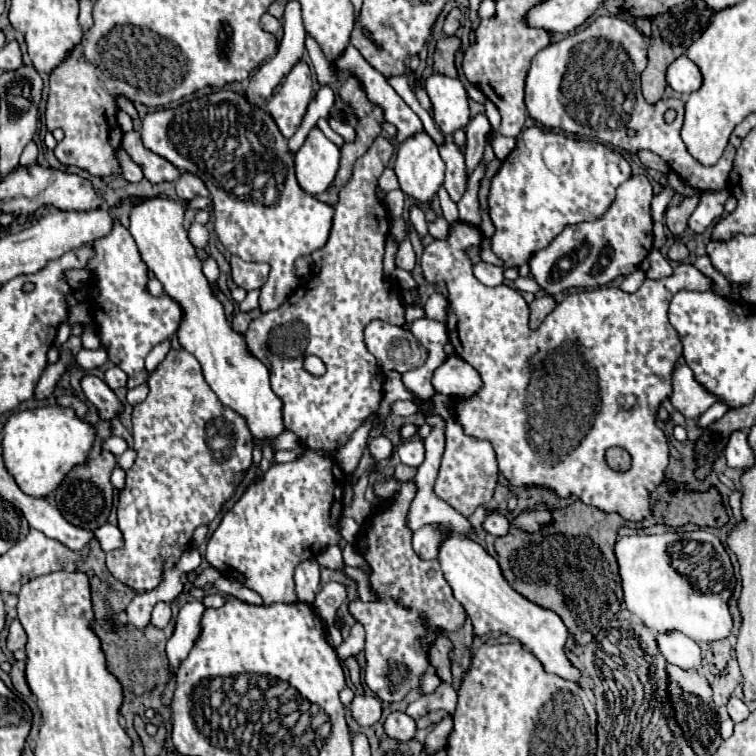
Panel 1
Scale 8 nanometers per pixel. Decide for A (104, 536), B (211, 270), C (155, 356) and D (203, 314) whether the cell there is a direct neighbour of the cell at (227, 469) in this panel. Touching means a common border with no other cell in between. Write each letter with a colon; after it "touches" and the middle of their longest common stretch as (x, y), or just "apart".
A: touches (123, 539)
B: apart
C: touches (160, 363)
D: touches (216, 394)

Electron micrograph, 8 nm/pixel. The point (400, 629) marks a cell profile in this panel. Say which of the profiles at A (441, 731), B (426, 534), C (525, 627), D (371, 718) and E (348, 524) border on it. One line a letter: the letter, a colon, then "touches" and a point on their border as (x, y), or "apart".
A: apart
B: touches (416, 553)
C: touches (451, 588)
D: touches (379, 699)
E: touches (358, 534)

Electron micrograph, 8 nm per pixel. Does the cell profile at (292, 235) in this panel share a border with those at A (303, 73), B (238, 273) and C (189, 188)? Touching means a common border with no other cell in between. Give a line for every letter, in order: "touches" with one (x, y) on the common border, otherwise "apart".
A: touches (275, 122)
B: touches (256, 261)
C: touches (200, 180)

